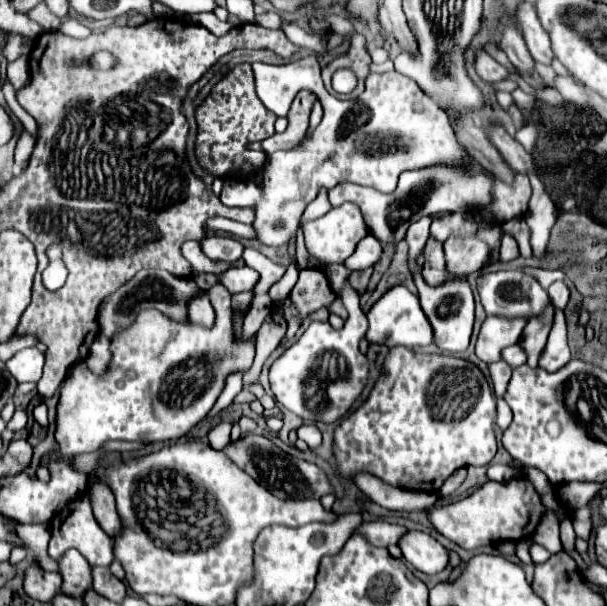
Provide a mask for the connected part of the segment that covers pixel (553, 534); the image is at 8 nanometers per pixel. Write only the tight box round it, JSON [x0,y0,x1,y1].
[534,512,562,554]

